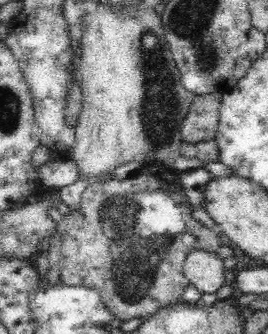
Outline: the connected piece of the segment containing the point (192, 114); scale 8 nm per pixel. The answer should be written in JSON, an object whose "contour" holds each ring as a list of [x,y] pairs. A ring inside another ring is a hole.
{"contour":[[[223,93],[195,95],[186,118],[181,122],[183,142],[194,144],[215,138]]]}

